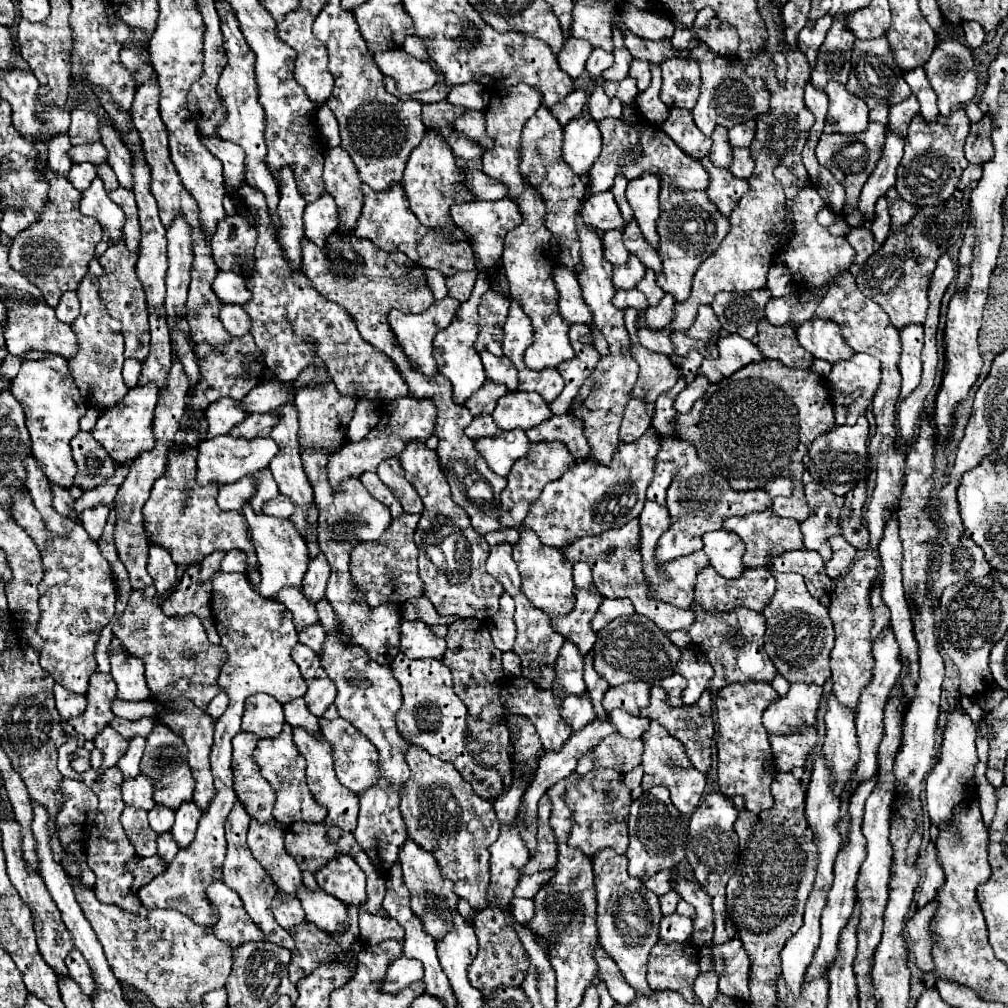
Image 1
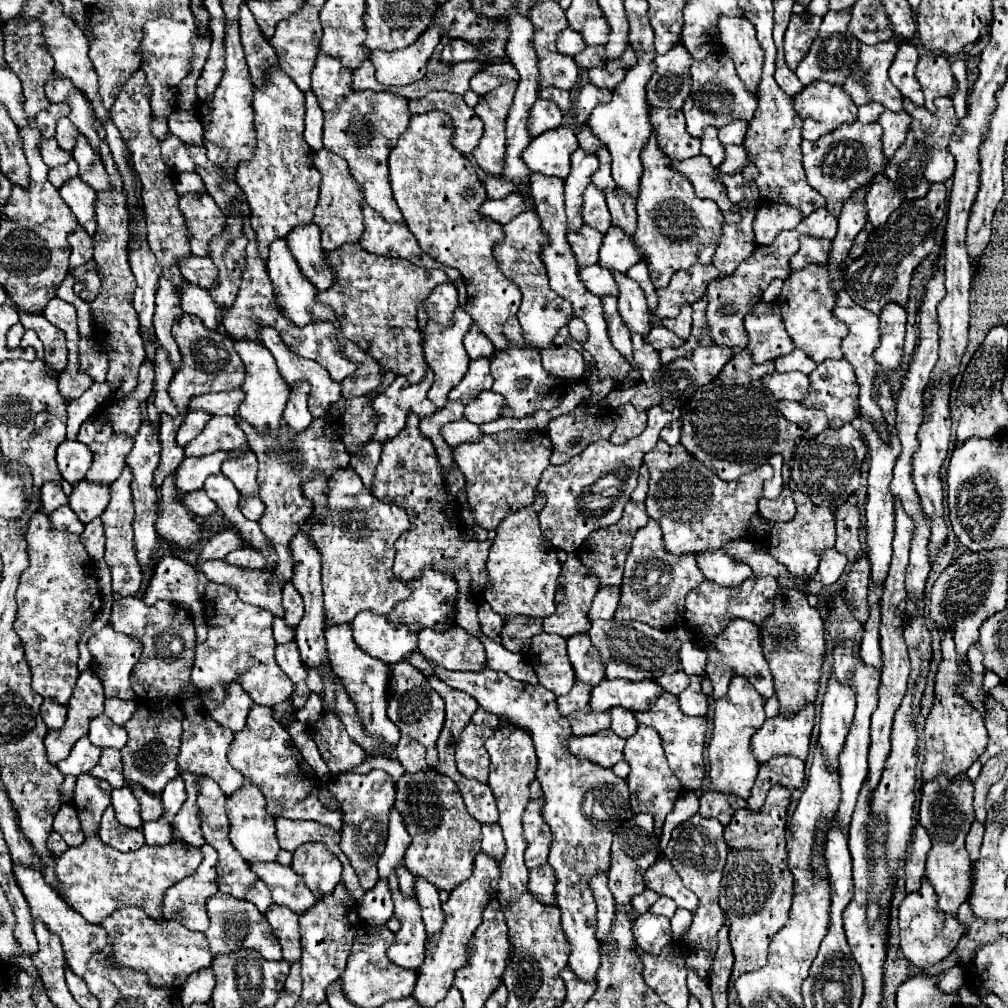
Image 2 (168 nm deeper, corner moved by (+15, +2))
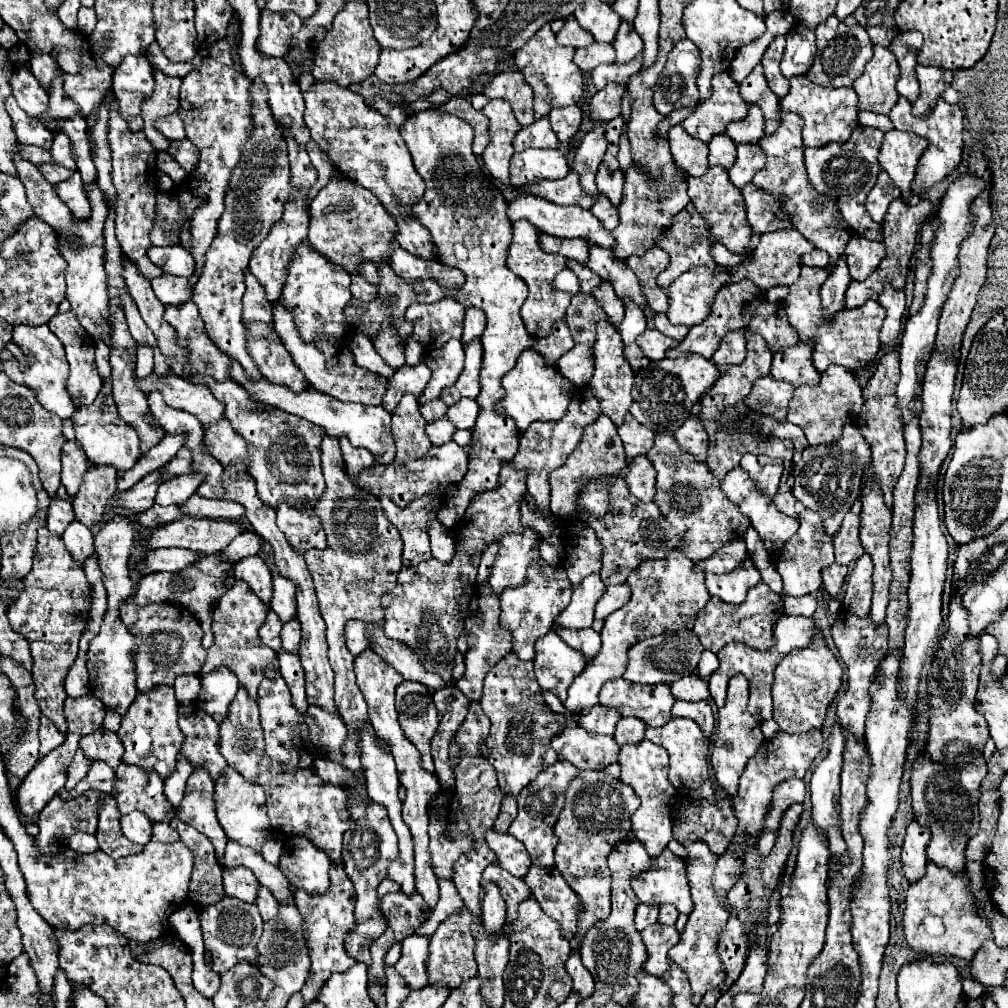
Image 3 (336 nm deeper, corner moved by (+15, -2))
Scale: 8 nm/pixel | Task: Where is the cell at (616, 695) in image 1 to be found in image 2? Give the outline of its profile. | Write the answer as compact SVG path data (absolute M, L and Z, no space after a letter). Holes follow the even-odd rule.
M602 679L590 695L592 711L608 711L610 707L624 707L628 711L646 711L662 695L662 687L656 681L624 681Z

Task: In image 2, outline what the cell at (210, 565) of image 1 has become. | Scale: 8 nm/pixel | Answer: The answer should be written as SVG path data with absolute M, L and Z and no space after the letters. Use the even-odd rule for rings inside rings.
M226 529L226 531L220 531L218 535L214 535L212 539L208 539L204 543L198 559L200 561L224 559L232 549L238 549L238 547L242 547L242 539L238 537L238 533L234 529Z

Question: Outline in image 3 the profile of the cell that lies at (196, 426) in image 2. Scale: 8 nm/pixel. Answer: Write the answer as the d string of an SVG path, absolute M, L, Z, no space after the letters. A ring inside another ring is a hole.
M166 435L156 447L152 447L152 451L148 451L148 455L140 455L140 459L136 461L136 467L132 467L132 471L124 471L124 475L118 475L118 483L116 483L118 491L130 489L144 475L164 467L178 453L178 449L184 445L184 441L186 441L186 435Z

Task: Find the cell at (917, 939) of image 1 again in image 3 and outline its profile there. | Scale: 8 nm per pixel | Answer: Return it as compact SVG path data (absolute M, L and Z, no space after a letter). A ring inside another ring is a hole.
M929 862L926 874L910 885L904 909L904 933L908 945L926 955L944 955L960 957L972 961L976 951L986 939L994 939L990 923L984 921L976 911L976 901L970 893L970 883L964 874L952 874L944 871L933 862Z

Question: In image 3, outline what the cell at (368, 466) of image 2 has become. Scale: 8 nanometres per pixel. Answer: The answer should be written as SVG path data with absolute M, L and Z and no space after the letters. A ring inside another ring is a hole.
M340 437L340 447L342 447L342 457L344 457L344 463L346 463L348 475L352 475L352 477L356 477L362 469L366 469L374 463L374 457L370 455L370 451L352 447L348 443L348 439L344 439L344 437Z

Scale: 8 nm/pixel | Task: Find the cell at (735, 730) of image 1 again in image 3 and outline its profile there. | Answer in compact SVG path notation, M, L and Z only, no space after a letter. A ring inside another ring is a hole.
M734 675L728 683L726 705L718 711L716 739L714 739L714 747L710 755L716 781L722 789L728 791L728 795L736 795L738 779L744 773L748 759L758 751L762 743L764 743L764 737L760 731L760 723L748 713L748 679L744 679L744 675Z

